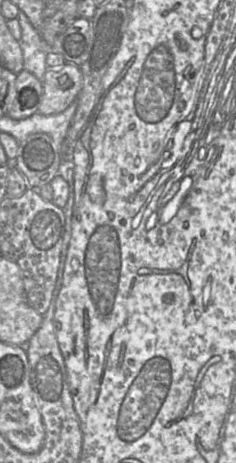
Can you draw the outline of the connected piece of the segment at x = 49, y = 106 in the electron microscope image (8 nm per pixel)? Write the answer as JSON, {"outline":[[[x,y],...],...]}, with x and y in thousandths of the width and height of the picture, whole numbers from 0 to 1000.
{"outline":[[[275,136],[246,147],[203,147],[178,179],[182,212],[161,244],[233,248],[326,214],[347,190],[347,160],[331,143]]]}

